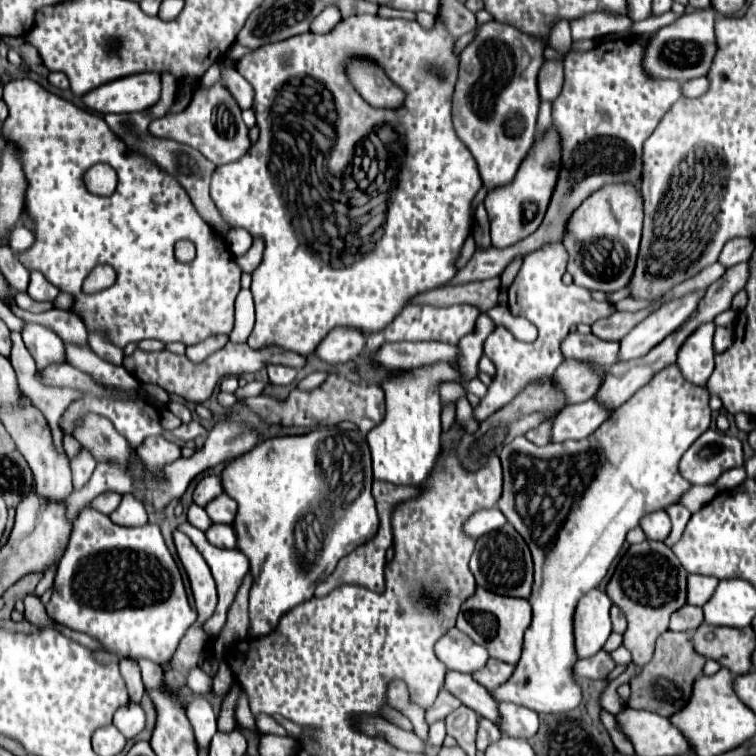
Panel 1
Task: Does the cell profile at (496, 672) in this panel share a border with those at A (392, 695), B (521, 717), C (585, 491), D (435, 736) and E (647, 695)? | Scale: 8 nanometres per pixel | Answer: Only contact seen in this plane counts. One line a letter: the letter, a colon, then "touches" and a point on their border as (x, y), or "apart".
A: apart
B: apart
C: touches (504, 682)
D: apart
E: apart

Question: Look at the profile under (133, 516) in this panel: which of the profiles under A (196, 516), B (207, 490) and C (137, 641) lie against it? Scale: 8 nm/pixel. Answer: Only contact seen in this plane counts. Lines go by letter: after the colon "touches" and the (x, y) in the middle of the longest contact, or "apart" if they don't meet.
A: apart
B: apart
C: touches (124, 525)

